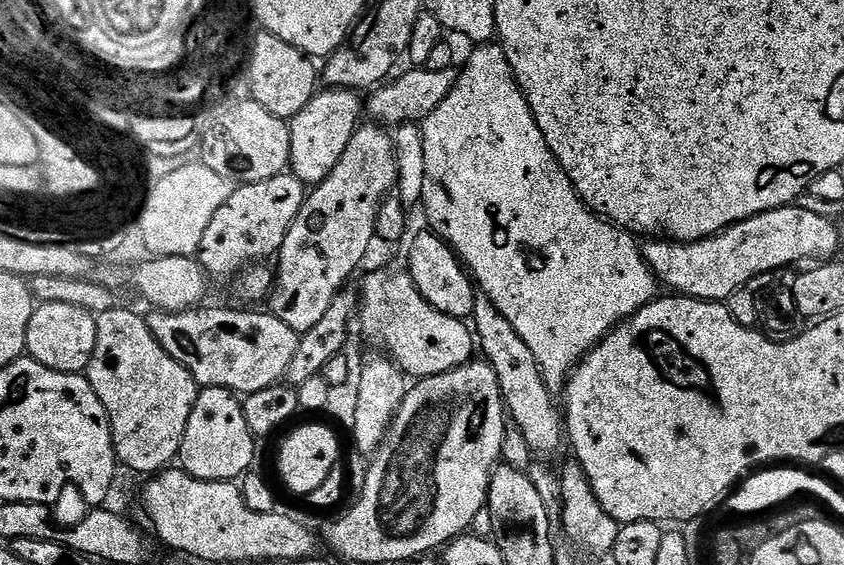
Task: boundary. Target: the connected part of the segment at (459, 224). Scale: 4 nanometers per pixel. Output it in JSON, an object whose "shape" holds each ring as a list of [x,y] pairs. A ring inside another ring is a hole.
{"shape":[[[489,42],[473,47],[471,50],[472,57],[465,62],[464,69],[462,67],[459,69],[454,90],[446,94],[438,110],[425,116],[422,121],[426,146],[426,183],[422,185],[422,209],[424,208],[425,214],[428,215],[427,227],[450,245],[452,251],[466,265],[479,291],[488,296],[490,302],[494,302],[494,306],[508,319],[510,326],[518,330],[522,342],[530,346],[530,354],[534,354],[548,387],[560,390],[563,389],[572,369],[604,339],[607,333],[657,299],[658,281],[644,260],[641,245],[639,243],[636,245],[637,237],[631,231],[617,228],[607,219],[597,216],[592,209],[585,206],[576,189],[572,187],[570,178],[554,158],[550,146],[546,146],[546,138],[542,138],[542,130],[526,102],[524,92],[516,85],[516,78],[512,74],[512,67],[503,47],[499,43]]]}

